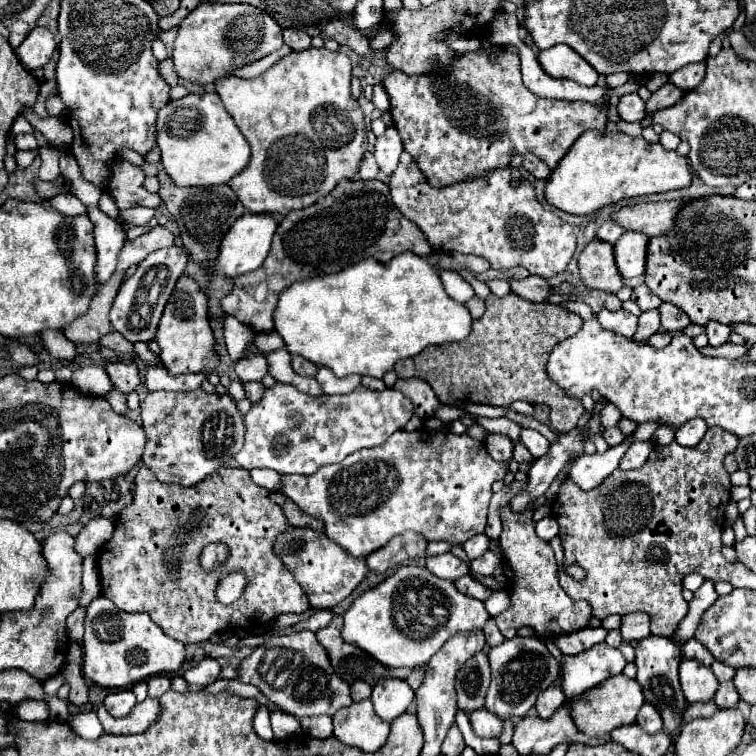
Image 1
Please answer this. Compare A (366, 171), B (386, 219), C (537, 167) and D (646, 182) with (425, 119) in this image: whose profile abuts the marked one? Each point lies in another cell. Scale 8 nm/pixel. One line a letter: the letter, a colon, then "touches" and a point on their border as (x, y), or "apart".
A: apart
B: apart
C: touches (539, 159)
D: touches (575, 141)

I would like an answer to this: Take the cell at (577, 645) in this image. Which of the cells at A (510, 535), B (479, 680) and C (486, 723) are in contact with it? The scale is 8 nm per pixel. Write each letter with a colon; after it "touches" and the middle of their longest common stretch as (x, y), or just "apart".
A: touches (569, 632)
B: apart
C: apart

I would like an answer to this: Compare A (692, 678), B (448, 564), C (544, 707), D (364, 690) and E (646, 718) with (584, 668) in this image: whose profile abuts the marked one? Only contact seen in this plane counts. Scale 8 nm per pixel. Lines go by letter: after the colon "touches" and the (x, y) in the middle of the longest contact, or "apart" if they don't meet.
A: apart
B: apart
C: touches (563, 691)
D: apart
E: apart

